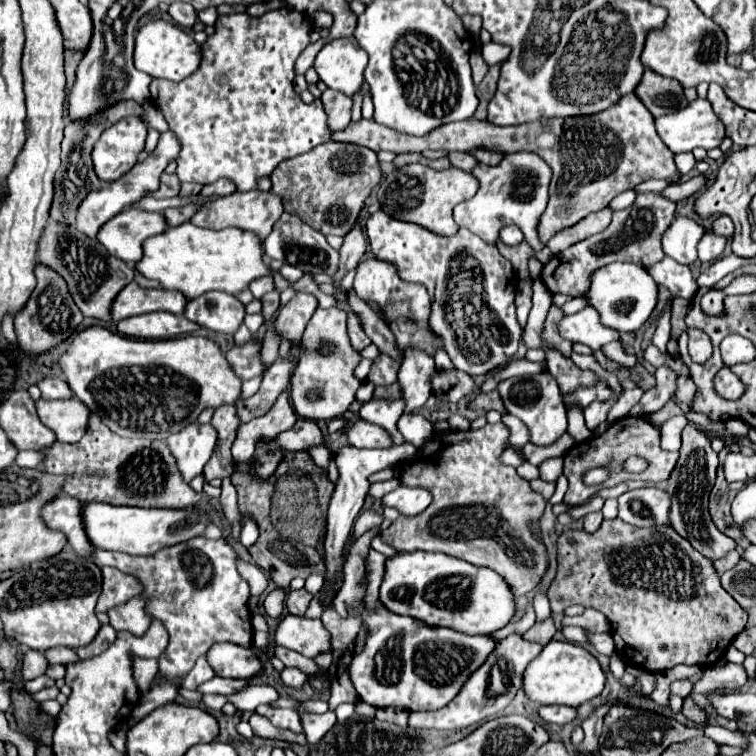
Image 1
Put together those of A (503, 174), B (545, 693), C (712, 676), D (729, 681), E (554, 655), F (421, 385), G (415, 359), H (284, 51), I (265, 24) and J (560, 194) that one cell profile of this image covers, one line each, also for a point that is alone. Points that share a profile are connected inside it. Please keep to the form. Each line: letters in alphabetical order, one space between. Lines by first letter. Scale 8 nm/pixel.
A
B E
C D
F G
H I
J

